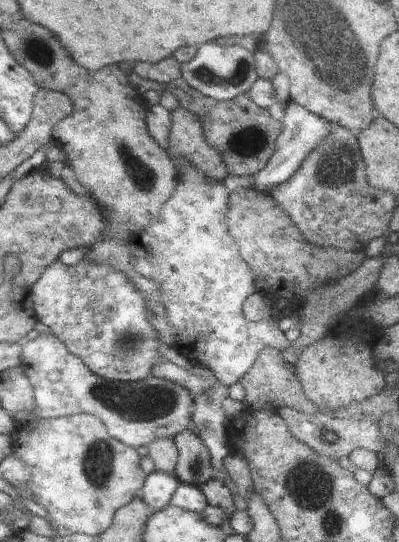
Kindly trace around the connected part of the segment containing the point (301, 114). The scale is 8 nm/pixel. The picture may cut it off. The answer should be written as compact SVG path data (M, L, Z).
M288 102L285 106L285 114L281 119L281 131L279 137L275 140L275 149L272 150L272 156L268 162L258 170L252 173L252 190L256 192L267 193L270 188L274 188L283 182L288 182L290 177L295 174L300 164L307 156L318 146L324 137L330 134L331 128L325 118L306 110L294 102Z

